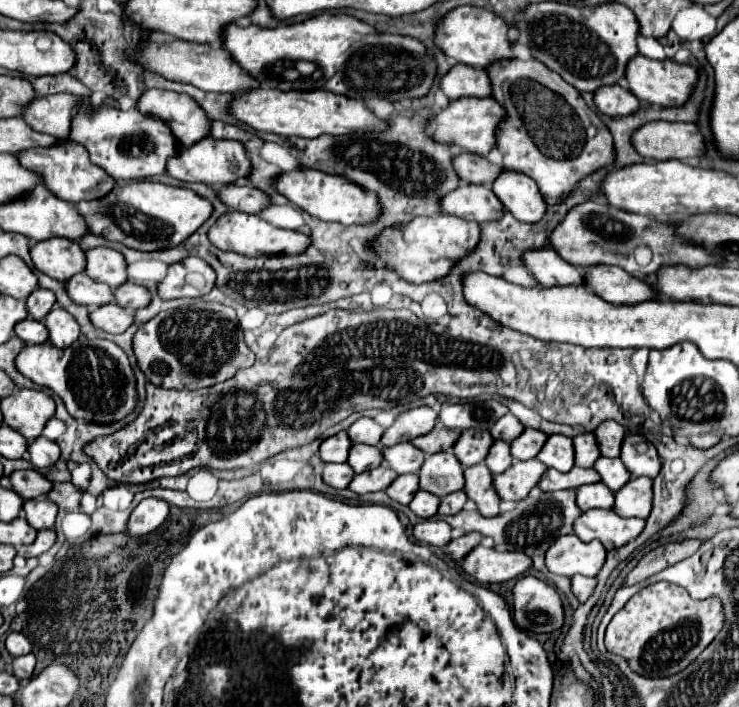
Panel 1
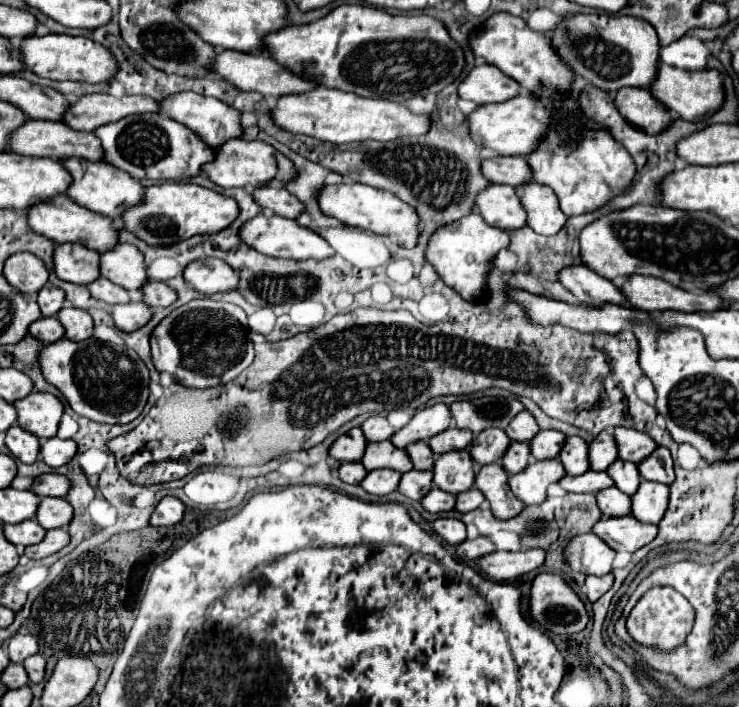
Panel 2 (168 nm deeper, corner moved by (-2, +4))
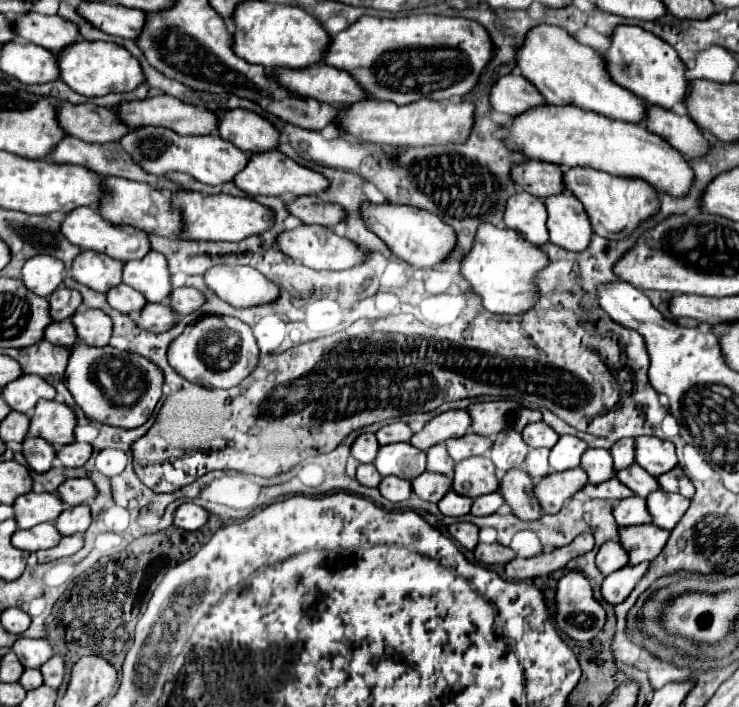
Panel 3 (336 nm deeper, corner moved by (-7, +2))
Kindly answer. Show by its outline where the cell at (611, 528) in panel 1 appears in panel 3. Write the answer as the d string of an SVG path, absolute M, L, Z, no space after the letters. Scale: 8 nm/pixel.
M632 525L620 527L618 541L628 551L630 565L638 565L642 561L652 561L668 541L670 531L658 529L656 525Z

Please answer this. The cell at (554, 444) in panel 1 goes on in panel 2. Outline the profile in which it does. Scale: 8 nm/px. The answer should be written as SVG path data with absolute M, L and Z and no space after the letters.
M567 437L569 443L565 443L565 451L561 451L559 461L563 463L567 475L583 475L585 471L589 471L589 445L581 439L581 437Z

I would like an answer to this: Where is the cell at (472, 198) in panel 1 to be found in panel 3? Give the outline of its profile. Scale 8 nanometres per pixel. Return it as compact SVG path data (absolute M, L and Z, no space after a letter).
M520 191L506 201L504 223L534 245L548 243L544 201L526 191Z

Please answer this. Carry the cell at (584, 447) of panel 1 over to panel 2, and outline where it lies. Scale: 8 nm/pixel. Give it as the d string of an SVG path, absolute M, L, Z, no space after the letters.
M609 431L599 433L597 439L589 445L589 461L593 471L605 471L617 457L617 443Z

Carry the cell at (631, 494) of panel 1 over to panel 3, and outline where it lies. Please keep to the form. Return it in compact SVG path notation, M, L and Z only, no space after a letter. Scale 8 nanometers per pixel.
M658 489L646 497L646 503L648 503L648 513L652 517L652 523L670 531L688 509L690 499L678 493L668 493L664 489Z

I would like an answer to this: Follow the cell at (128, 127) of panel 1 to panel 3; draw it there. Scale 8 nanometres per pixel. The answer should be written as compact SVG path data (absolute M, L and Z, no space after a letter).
M152 125L132 127L120 139L120 145L122 149L126 149L126 153L132 155L132 161L136 161L150 175L168 175L172 171L180 171L206 185L222 185L226 181L232 181L234 175L242 167L246 167L248 157L250 157L250 153L240 151L232 143L222 141L216 133L184 137L184 135L174 133L172 129L152 127Z

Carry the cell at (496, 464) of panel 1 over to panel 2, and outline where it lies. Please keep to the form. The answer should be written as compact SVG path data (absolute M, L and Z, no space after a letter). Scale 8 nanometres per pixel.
M513 441L513 443L509 445L507 455L503 455L501 465L505 467L507 473L515 475L515 473L523 471L523 469L529 465L529 461L531 461L531 449L529 449L529 443L517 443L517 441Z

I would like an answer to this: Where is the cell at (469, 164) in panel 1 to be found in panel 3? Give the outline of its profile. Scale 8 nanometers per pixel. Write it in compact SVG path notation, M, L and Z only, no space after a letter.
M530 159L522 163L514 163L510 171L510 179L516 185L520 185L524 191L528 191L530 195L540 197L540 199L564 191L562 169L546 161Z

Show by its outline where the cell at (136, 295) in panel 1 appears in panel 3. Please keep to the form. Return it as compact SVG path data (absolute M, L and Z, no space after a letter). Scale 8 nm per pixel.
M180 287L180 289L172 289L170 295L170 307L178 313L178 315L190 315L196 313L200 309L200 305L204 303L204 295L192 287Z

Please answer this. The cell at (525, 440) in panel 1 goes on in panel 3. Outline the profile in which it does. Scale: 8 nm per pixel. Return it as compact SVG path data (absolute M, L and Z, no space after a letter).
M562 435L558 445L550 449L550 467L554 471L566 471L580 465L582 453L588 449L588 445L572 435Z

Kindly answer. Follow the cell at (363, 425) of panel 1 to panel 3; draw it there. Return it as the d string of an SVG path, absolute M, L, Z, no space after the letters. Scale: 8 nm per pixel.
M394 421L394 423L380 427L376 437L378 437L380 445L390 445L390 443L398 443L398 441L408 441L412 437L412 431L408 429L406 423Z

